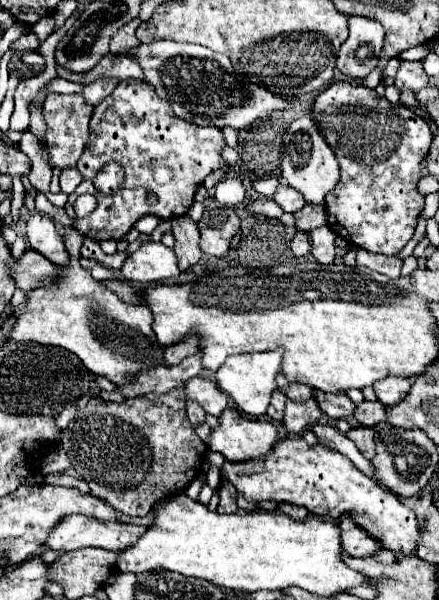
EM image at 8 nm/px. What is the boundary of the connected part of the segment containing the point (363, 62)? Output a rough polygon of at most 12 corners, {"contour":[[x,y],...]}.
{"contour":[[351,16],[339,72],[365,78],[379,62],[383,26]]}

